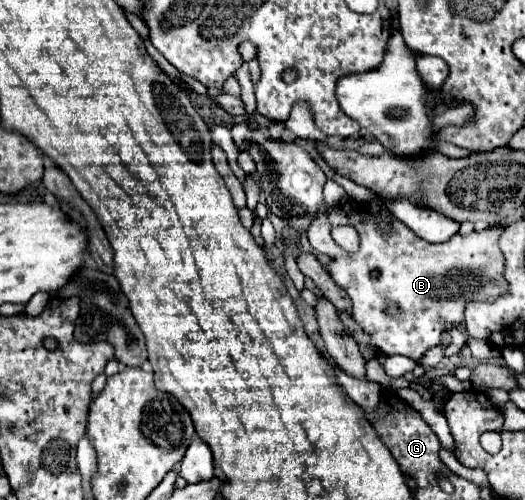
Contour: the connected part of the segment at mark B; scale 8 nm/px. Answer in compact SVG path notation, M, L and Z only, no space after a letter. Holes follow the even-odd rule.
M348 200L340 206L328 206L314 222L310 224L308 236L310 244L316 252L328 256L328 274L332 280L344 288L352 300L352 320L370 334L372 346L378 348L386 356L402 354L412 360L418 360L424 356L426 350L442 346L444 338L438 334L438 318L442 318L448 326L458 326L464 322L464 304L470 300L480 300L480 302L494 302L504 290L506 290L506 280L504 280L504 254L498 246L498 238L502 234L504 226L496 224L490 226L482 232L470 232L466 236L454 234L448 242L444 244L432 244L422 238L418 238L406 224L398 222L396 218L390 220L390 234L384 234L380 230L380 220L372 216L368 204ZM336 226L354 226L360 234L360 248L354 254L348 254L342 250L330 236L332 228ZM458 290L458 298L452 298L450 294Z

